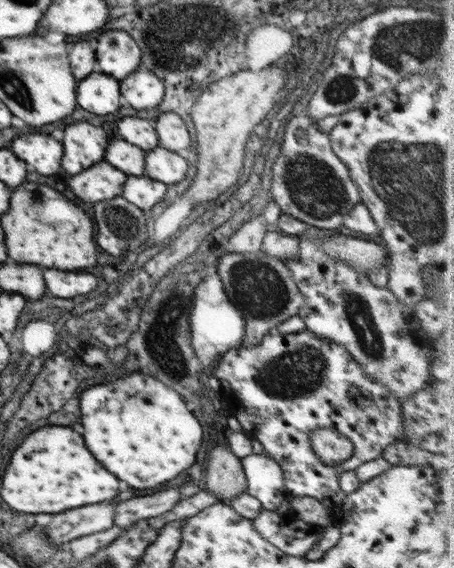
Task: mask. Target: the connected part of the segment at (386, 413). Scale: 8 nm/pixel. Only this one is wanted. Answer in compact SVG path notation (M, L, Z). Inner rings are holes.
M307 329L301 331L301 333L290 334L277 334L272 332L265 334L265 337L263 337L261 343L257 346L245 347L243 345L239 348L229 349L229 352L223 354L221 360L215 365L213 375L220 381L220 393L227 399L229 409L232 415L240 421L244 433L260 441L263 449L281 466L285 488L288 489L291 496L314 497L321 501L325 507L328 507L331 512L333 512L333 507L341 507L344 499L347 497L347 493L340 488L340 475L345 471L356 470L362 463L381 458L384 447L404 437L402 409L400 406L401 401L389 391L389 388L385 388L379 384L377 380L367 377L364 369L355 363L354 357L351 357L341 345L331 343L329 340L325 341L325 338L321 338ZM315 429L335 429L335 431L339 431L341 435L345 435L345 437L353 442L353 455L339 465L325 465L313 451L311 442L309 441L311 431L315 431Z

